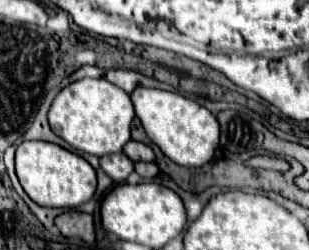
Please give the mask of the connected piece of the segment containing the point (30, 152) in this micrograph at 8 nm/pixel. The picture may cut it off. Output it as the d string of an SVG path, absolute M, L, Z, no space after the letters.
M22 142L16 150L16 174L24 192L40 206L76 208L96 192L96 172L78 154L50 142Z

